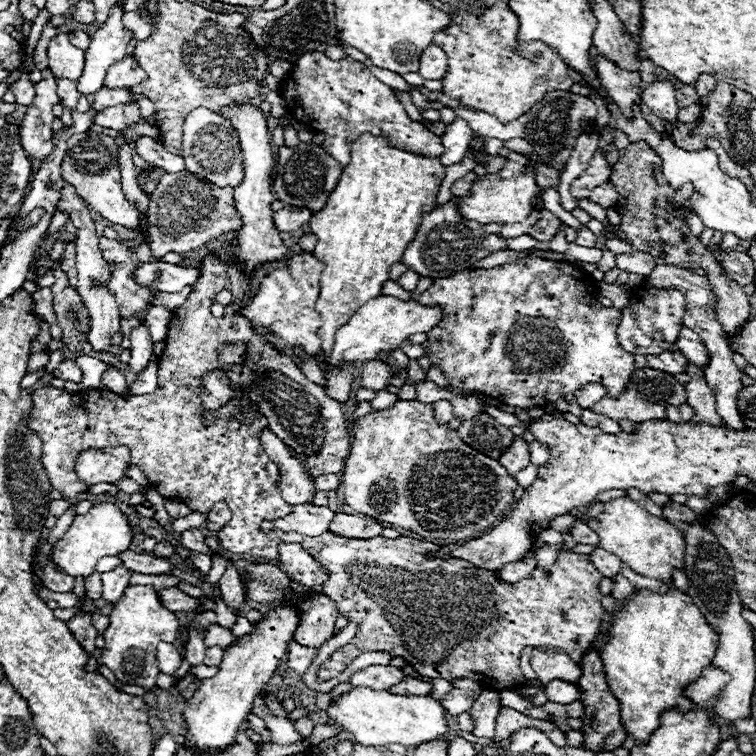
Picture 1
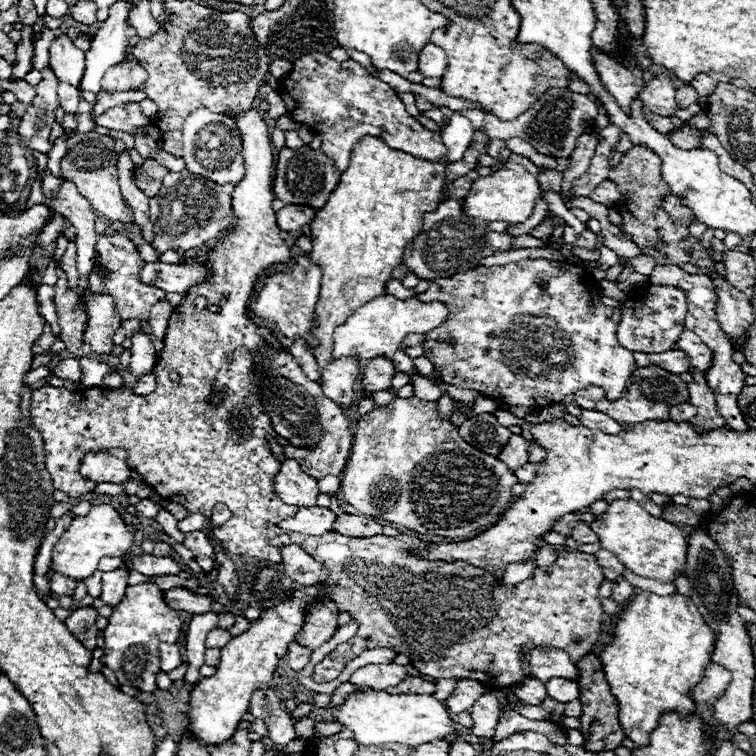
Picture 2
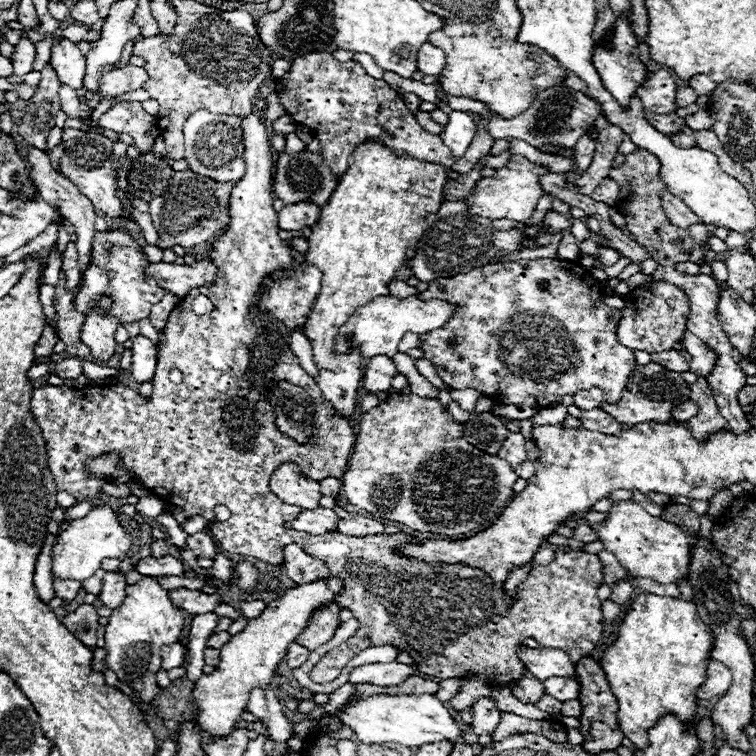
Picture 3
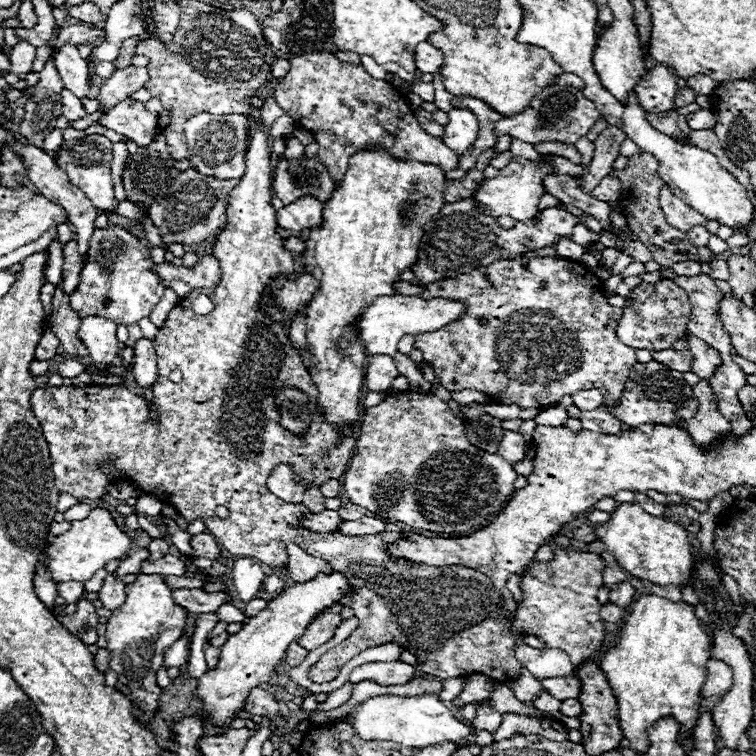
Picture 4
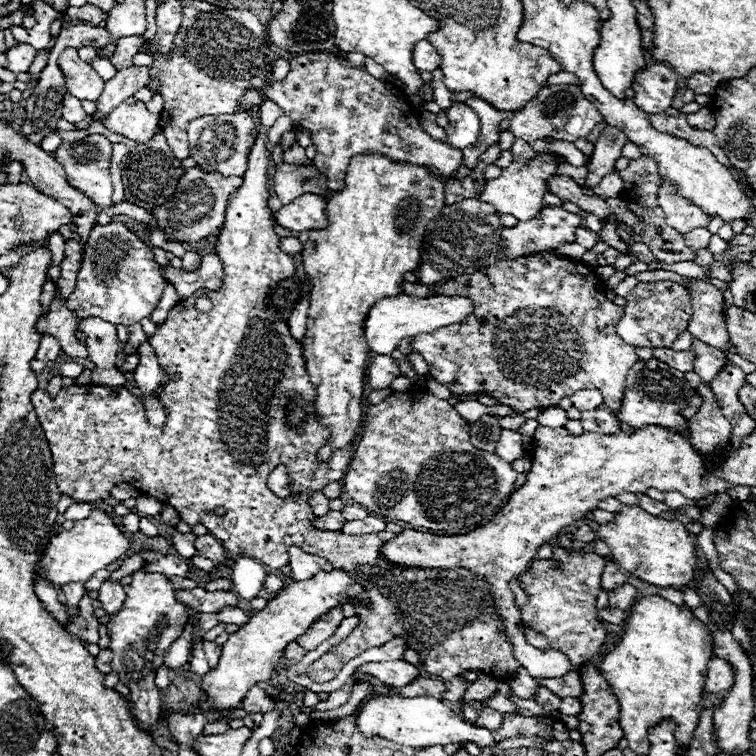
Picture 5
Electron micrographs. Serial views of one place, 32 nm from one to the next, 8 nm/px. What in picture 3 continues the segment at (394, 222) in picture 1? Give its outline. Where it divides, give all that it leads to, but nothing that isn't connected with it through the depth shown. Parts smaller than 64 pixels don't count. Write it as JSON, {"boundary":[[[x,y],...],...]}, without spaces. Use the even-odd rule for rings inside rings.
{"boundary":[[[364,142],[362,146],[358,146],[348,164],[350,166],[338,182],[334,194],[322,206],[318,224],[312,226],[312,234],[308,238],[310,246],[304,254],[306,262],[318,266],[324,274],[322,288],[306,322],[306,338],[312,344],[314,364],[318,368],[318,376],[314,380],[322,392],[322,400],[330,402],[336,414],[346,420],[356,414],[358,388],[364,376],[364,358],[362,354],[358,354],[358,350],[350,350],[350,354],[334,354],[332,340],[338,334],[338,328],[344,326],[358,308],[366,306],[380,294],[390,294],[388,284],[394,280],[394,274],[404,268],[406,262],[414,256],[418,238],[422,238],[424,234],[428,214],[436,214],[440,210],[444,202],[442,188],[446,184],[446,170],[442,170],[440,164],[428,164],[414,158],[398,158],[394,152],[390,154],[390,150],[378,142]]]}

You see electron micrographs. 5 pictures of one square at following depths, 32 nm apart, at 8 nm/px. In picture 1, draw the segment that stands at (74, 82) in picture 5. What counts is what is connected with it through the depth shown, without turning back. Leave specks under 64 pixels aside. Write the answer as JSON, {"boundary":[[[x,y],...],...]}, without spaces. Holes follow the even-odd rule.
{"boundary":[[[58,34],[52,38],[48,46],[48,68],[56,74],[56,78],[70,78],[78,82],[84,70],[84,50],[78,50],[70,44],[68,34]]]}

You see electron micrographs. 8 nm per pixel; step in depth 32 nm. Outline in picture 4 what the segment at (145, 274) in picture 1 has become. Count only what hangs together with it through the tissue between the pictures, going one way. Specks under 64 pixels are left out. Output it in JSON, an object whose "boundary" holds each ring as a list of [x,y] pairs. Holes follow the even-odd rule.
{"boundary":[[[212,254],[200,258],[194,268],[158,264],[154,270],[162,278],[162,284],[172,288],[180,298],[186,298],[196,288],[216,288],[220,282],[220,264]]]}

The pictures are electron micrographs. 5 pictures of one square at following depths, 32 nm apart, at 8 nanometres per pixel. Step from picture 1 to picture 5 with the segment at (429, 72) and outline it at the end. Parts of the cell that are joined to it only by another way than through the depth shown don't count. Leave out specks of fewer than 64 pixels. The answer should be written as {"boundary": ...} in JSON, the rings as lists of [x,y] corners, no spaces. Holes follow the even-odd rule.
{"boundary":[[[422,40],[422,42],[416,42],[414,44],[414,66],[418,70],[434,70],[440,66],[440,54],[436,52],[436,48],[428,42],[428,40]]]}

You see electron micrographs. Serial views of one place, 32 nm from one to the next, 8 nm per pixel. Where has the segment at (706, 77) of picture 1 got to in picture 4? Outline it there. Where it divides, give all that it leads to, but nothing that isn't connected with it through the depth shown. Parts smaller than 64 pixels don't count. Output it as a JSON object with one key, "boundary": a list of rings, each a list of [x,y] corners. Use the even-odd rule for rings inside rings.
{"boundary":[[[696,74],[688,78],[688,88],[692,88],[696,94],[706,94],[710,96],[714,92],[714,88],[718,86],[718,82],[714,82],[710,76],[706,74]]]}

